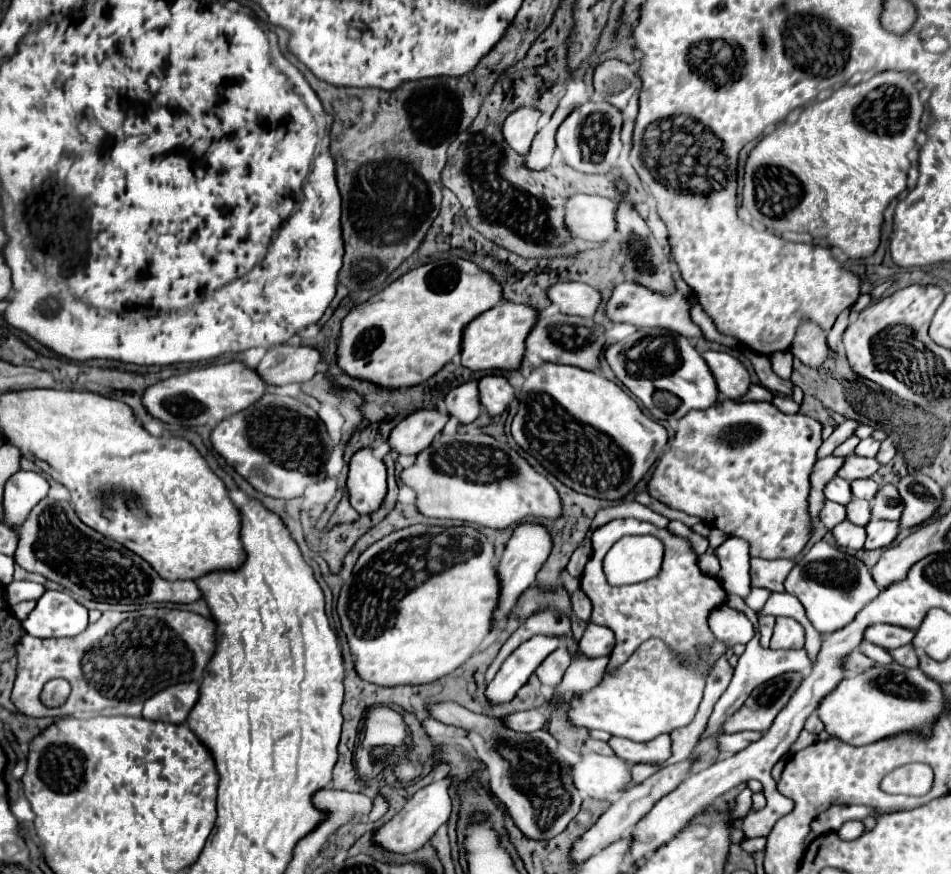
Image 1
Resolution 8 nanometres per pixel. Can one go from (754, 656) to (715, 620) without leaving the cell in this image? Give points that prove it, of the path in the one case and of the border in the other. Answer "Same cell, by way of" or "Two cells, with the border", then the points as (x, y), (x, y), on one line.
Two cells, with the border (725, 604), (745, 612), (751, 620), (755, 628), (755, 637), (752, 637), (746, 645)

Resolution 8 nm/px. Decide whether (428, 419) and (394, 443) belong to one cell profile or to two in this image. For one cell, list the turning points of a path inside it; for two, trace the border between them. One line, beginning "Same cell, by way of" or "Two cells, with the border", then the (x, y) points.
Same cell, by way of (423, 414)

